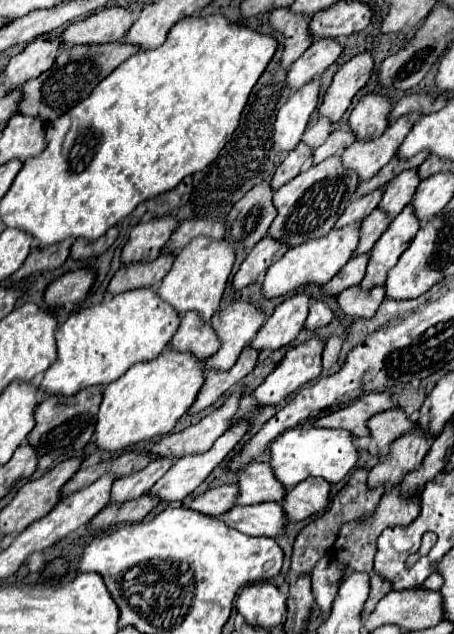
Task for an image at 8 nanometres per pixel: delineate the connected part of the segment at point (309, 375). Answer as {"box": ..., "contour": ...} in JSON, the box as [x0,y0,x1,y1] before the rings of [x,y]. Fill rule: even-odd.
{"box":[252,337,324,407],"contour":[[[312,337],[296,347],[290,347],[280,365],[266,377],[266,381],[252,393],[260,407],[284,401],[290,393],[304,387],[322,373],[324,341]]]}

